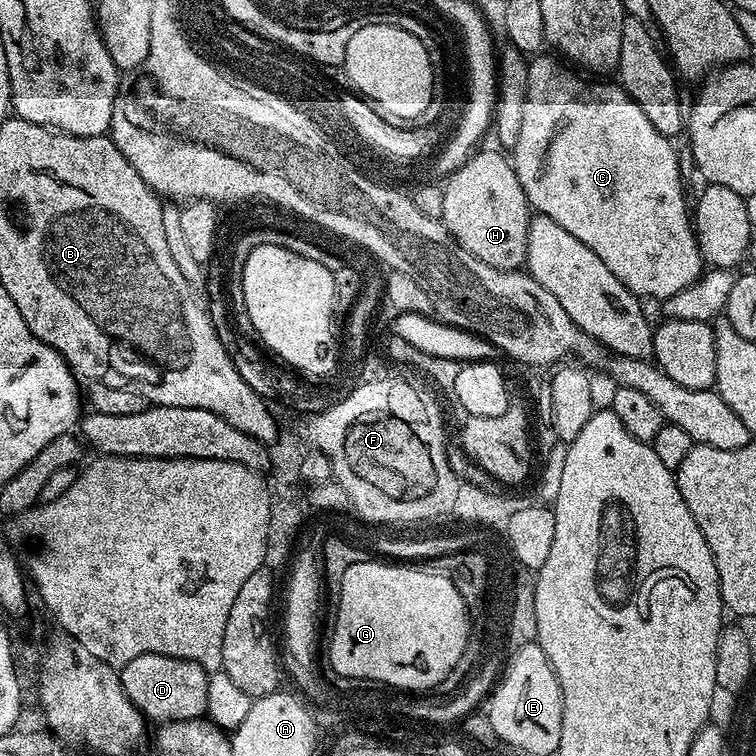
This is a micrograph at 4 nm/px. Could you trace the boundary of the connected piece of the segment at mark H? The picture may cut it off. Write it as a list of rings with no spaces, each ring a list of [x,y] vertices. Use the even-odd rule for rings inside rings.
[[[492,148],[486,149],[485,152],[482,152],[483,150],[474,151],[464,165],[450,173],[443,181],[442,222],[448,228],[448,233],[462,247],[470,250],[470,254],[474,254],[474,258],[482,258],[482,262],[486,262],[498,270],[515,272],[528,259],[526,246],[534,212],[518,182],[511,159],[503,151]]]

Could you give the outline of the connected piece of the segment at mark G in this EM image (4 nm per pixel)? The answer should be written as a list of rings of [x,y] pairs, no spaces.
[[[376,558],[368,561],[358,562],[350,566],[343,575],[342,581],[342,598],[338,602],[338,622],[334,626],[334,642],[328,644],[326,653],[327,658],[336,660],[336,668],[345,674],[356,674],[360,678],[362,675],[373,675],[380,680],[392,680],[396,682],[406,682],[410,684],[413,690],[419,688],[428,688],[424,690],[435,689],[437,685],[448,676],[453,675],[452,667],[459,665],[464,658],[465,653],[469,650],[470,637],[468,638],[468,612],[469,605],[464,603],[462,594],[456,589],[456,584],[448,576],[439,570],[427,572],[424,568],[407,568],[409,566],[404,562],[386,562],[388,564],[379,564]]]

